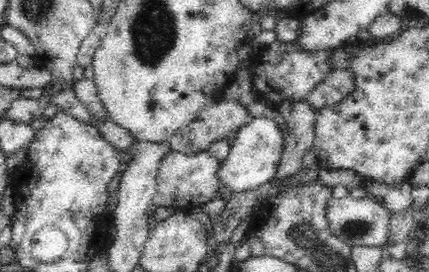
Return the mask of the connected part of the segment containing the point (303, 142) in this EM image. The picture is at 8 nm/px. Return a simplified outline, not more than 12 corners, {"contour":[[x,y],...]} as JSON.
{"contour":[[284,101],[285,147],[276,178],[300,170],[315,139],[316,110]]}

